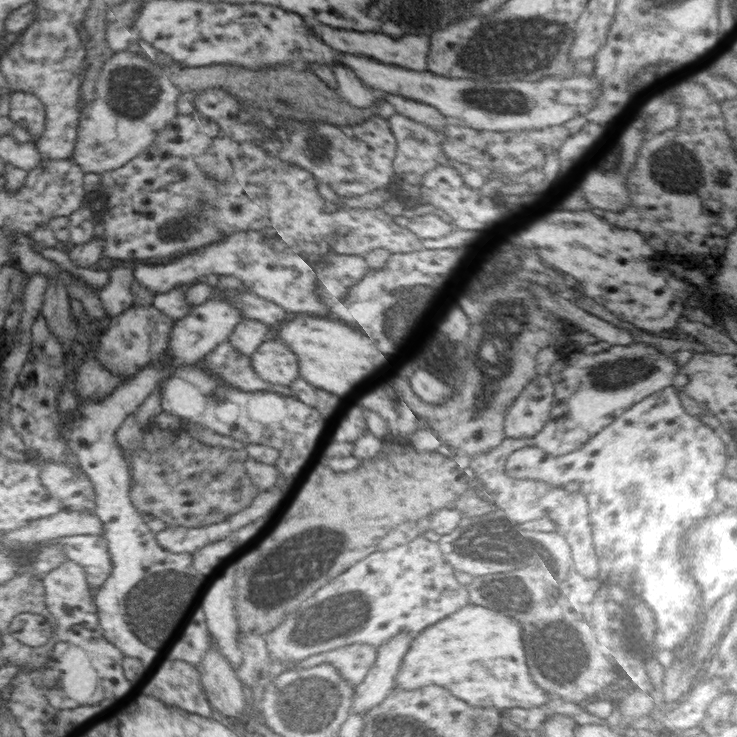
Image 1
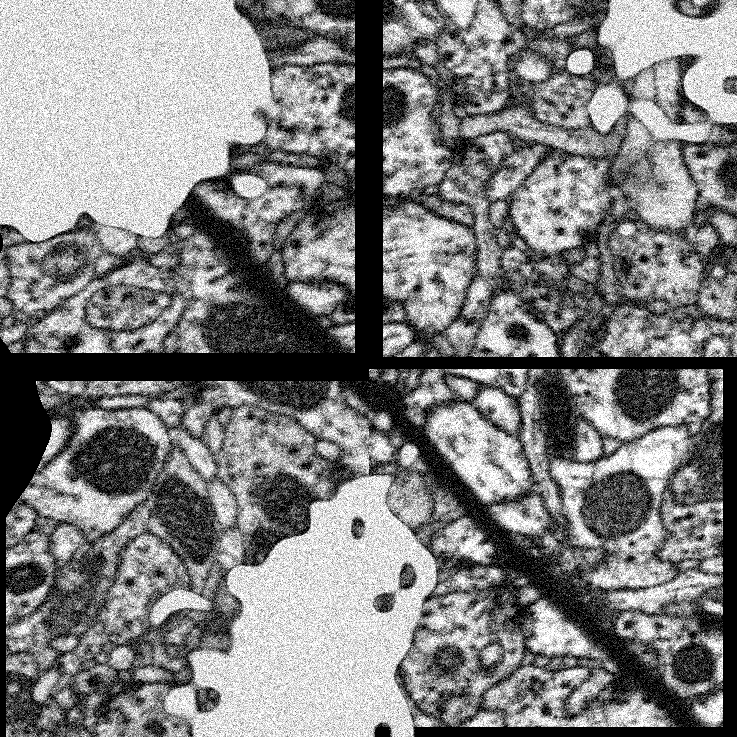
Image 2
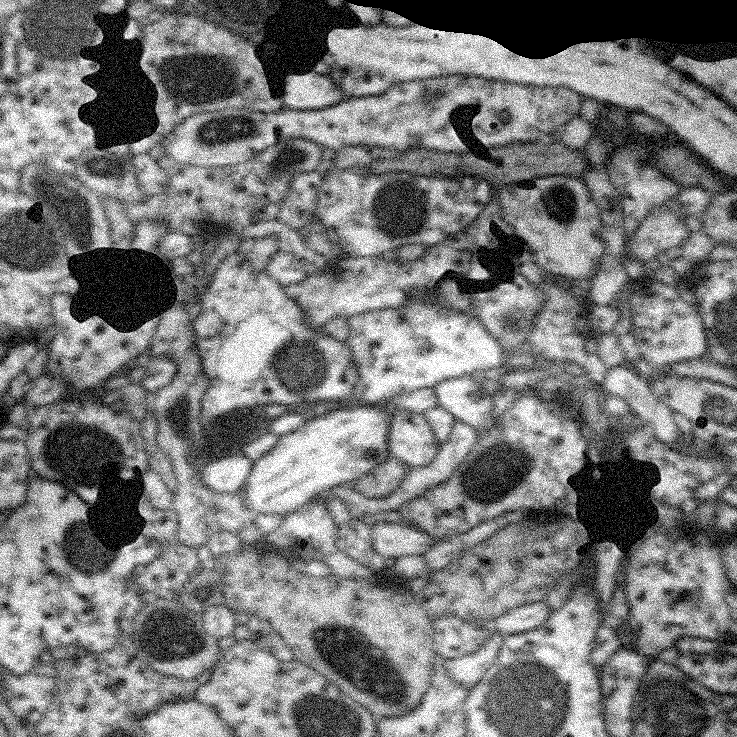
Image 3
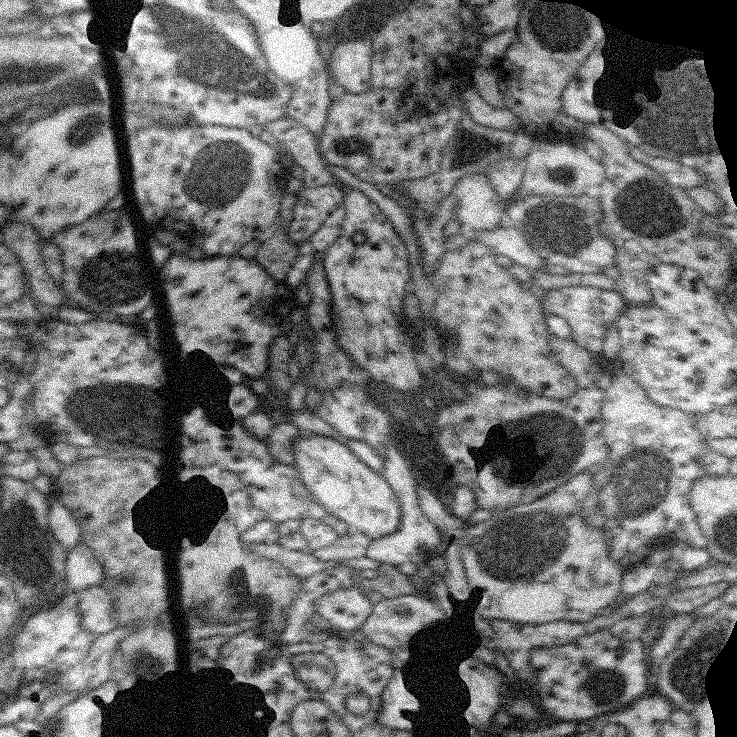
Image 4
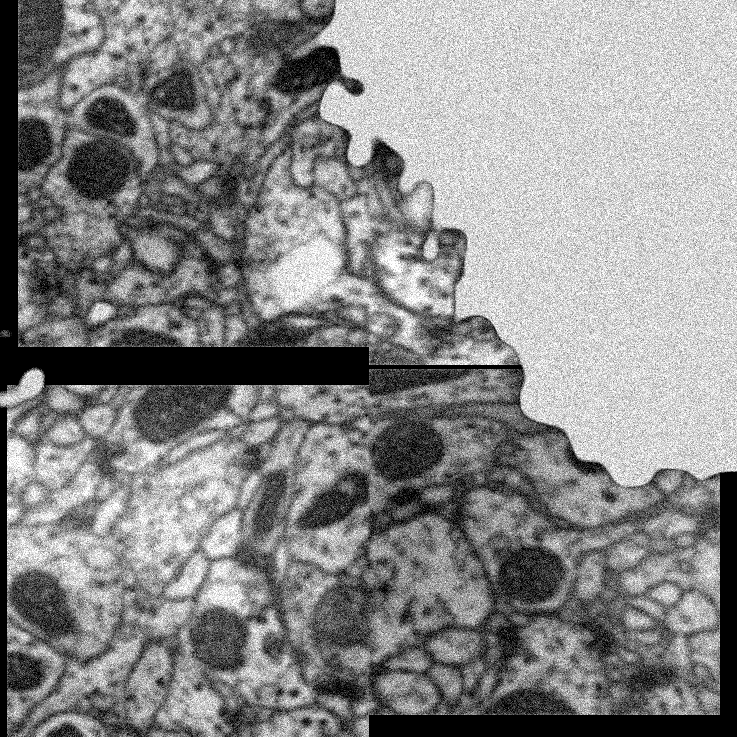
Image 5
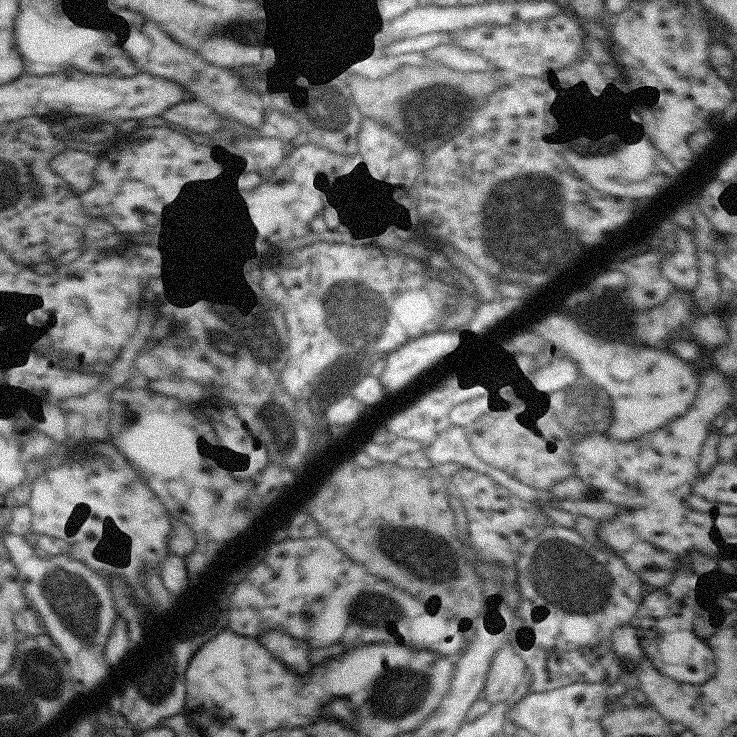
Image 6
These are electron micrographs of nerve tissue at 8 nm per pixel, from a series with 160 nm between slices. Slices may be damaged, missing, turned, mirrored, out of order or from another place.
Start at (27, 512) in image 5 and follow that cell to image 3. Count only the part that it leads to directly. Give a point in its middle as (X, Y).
(391, 540)

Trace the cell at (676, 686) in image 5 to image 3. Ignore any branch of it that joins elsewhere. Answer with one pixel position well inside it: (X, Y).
(671, 476)

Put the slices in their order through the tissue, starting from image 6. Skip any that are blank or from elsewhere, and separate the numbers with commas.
6, 1, 3, 5, 4, 2

